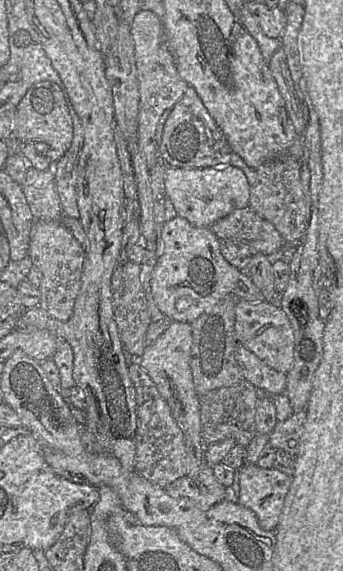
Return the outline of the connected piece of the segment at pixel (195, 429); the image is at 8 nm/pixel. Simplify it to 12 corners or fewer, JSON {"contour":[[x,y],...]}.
{"contour":[[174,321],[142,355],[184,436],[185,476],[205,463],[191,324]]}

